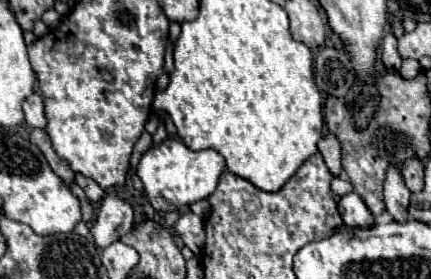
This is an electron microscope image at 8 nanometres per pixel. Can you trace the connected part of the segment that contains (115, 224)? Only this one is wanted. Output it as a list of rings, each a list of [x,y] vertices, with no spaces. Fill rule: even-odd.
[[[108,192],[108,196],[104,198],[98,210],[98,218],[90,228],[94,244],[98,248],[110,246],[114,240],[122,238],[132,230],[132,222],[134,222],[134,214],[130,204],[118,198],[116,192]]]

